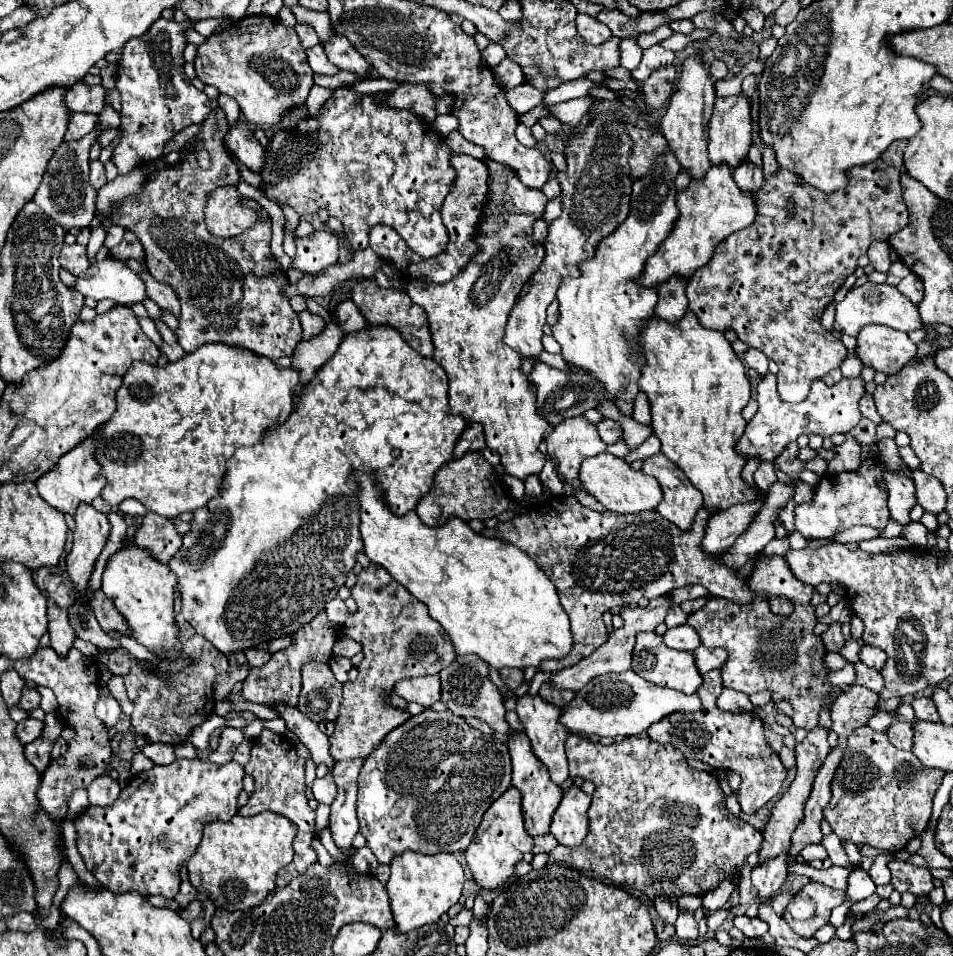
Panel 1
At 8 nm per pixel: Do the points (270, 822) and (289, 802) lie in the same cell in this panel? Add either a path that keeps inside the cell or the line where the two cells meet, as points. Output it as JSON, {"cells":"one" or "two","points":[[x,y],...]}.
{"cells":"two","points":[[238,814],[255,816],[265,811],[272,811],[286,817],[297,826],[297,834],[293,841],[293,861],[277,873],[276,887]]}

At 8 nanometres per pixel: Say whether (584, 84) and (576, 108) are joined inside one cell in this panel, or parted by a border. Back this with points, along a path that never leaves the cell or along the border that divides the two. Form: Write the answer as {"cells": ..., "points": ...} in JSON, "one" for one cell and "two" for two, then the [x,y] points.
{"cells":"two","points":[[545,107],[552,104],[562,103],[563,101],[568,101],[579,97],[585,97],[585,95],[589,94]]}

